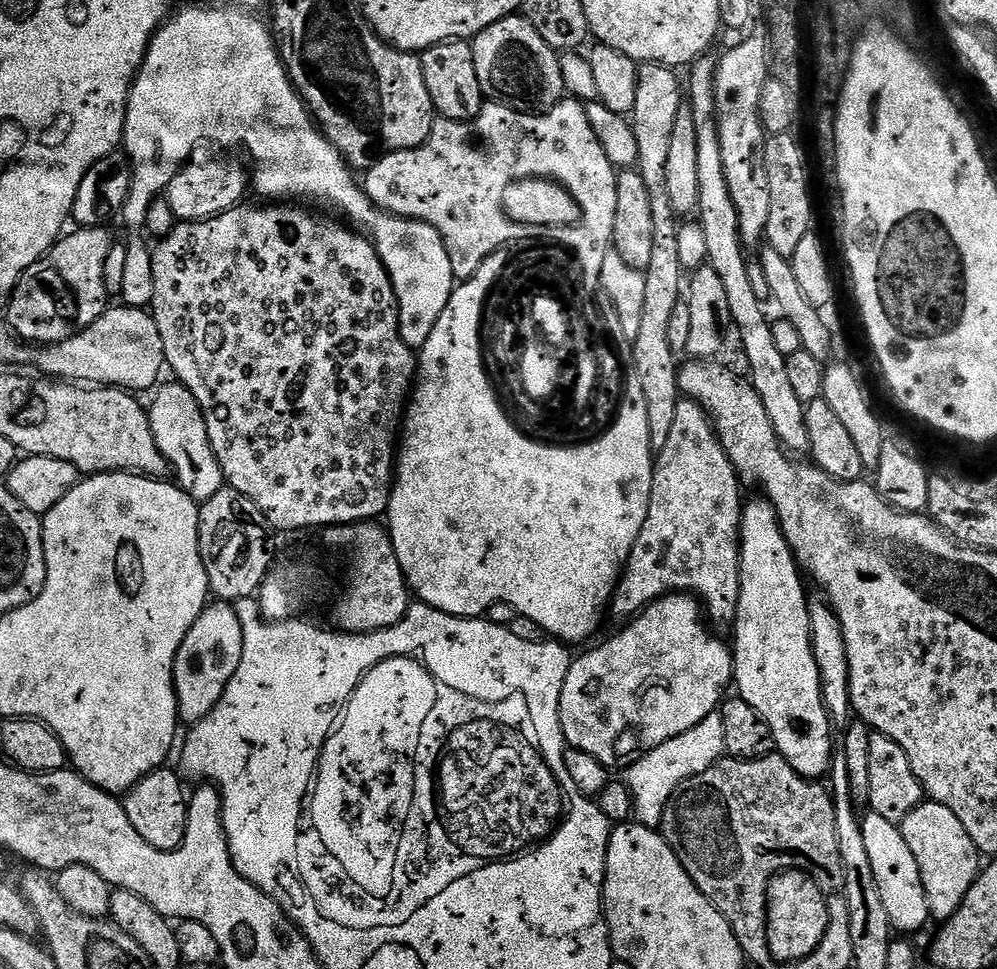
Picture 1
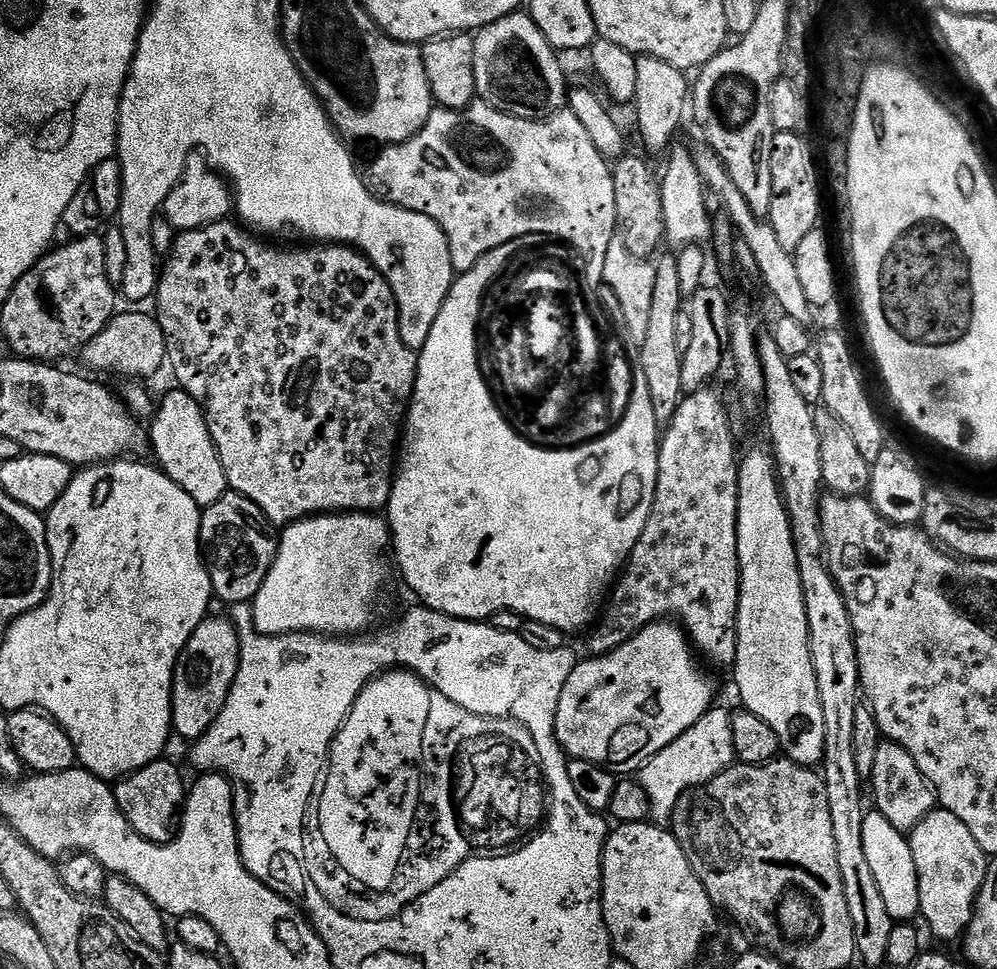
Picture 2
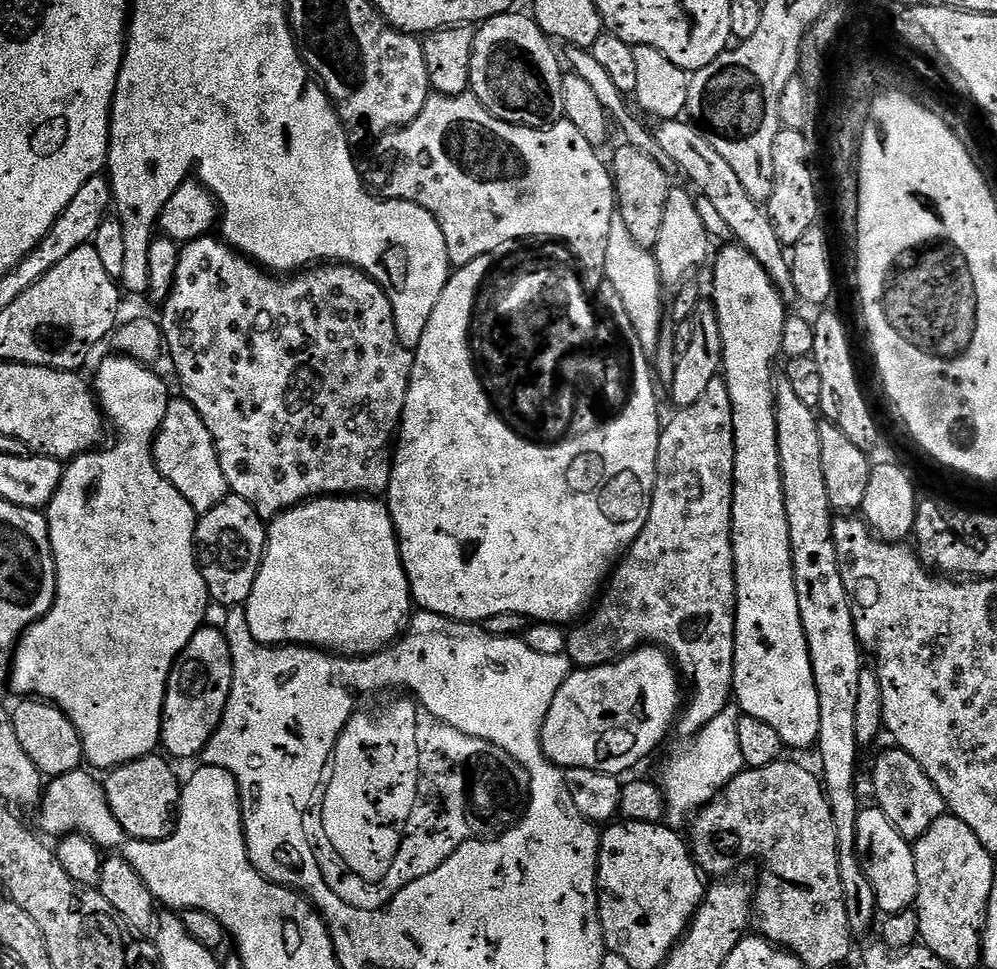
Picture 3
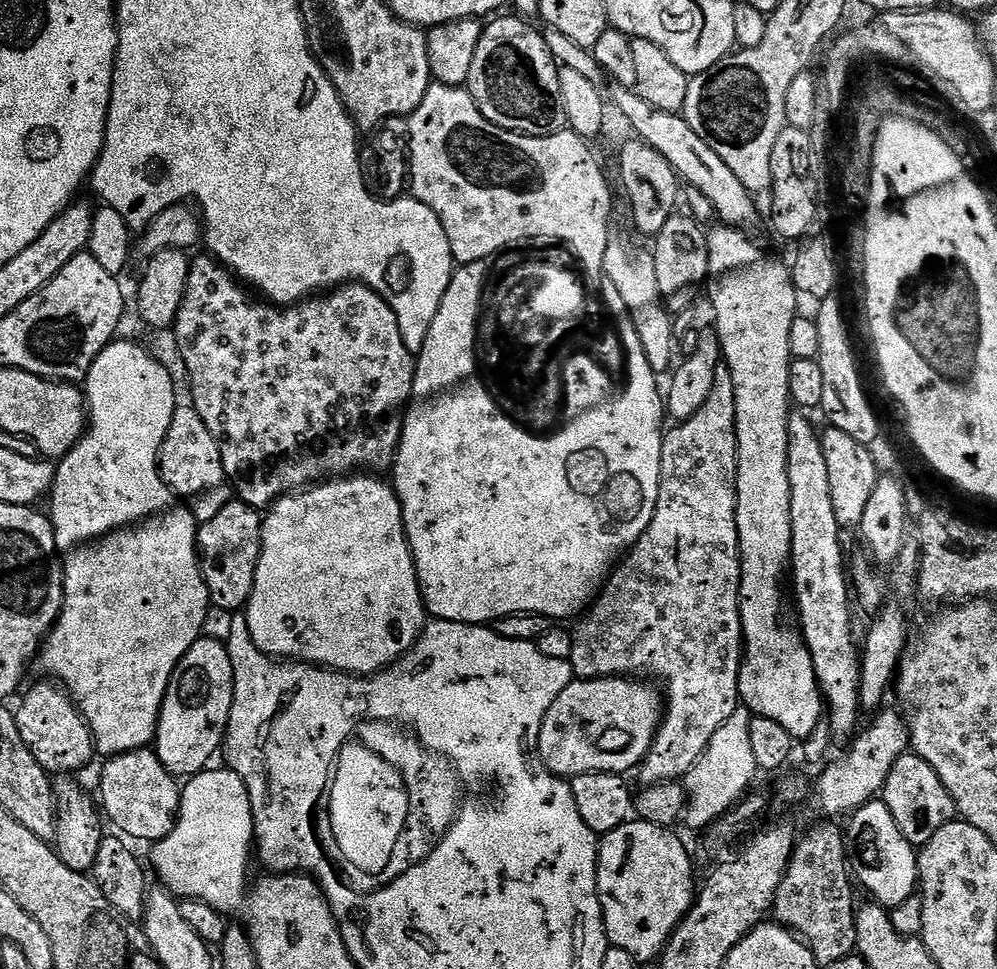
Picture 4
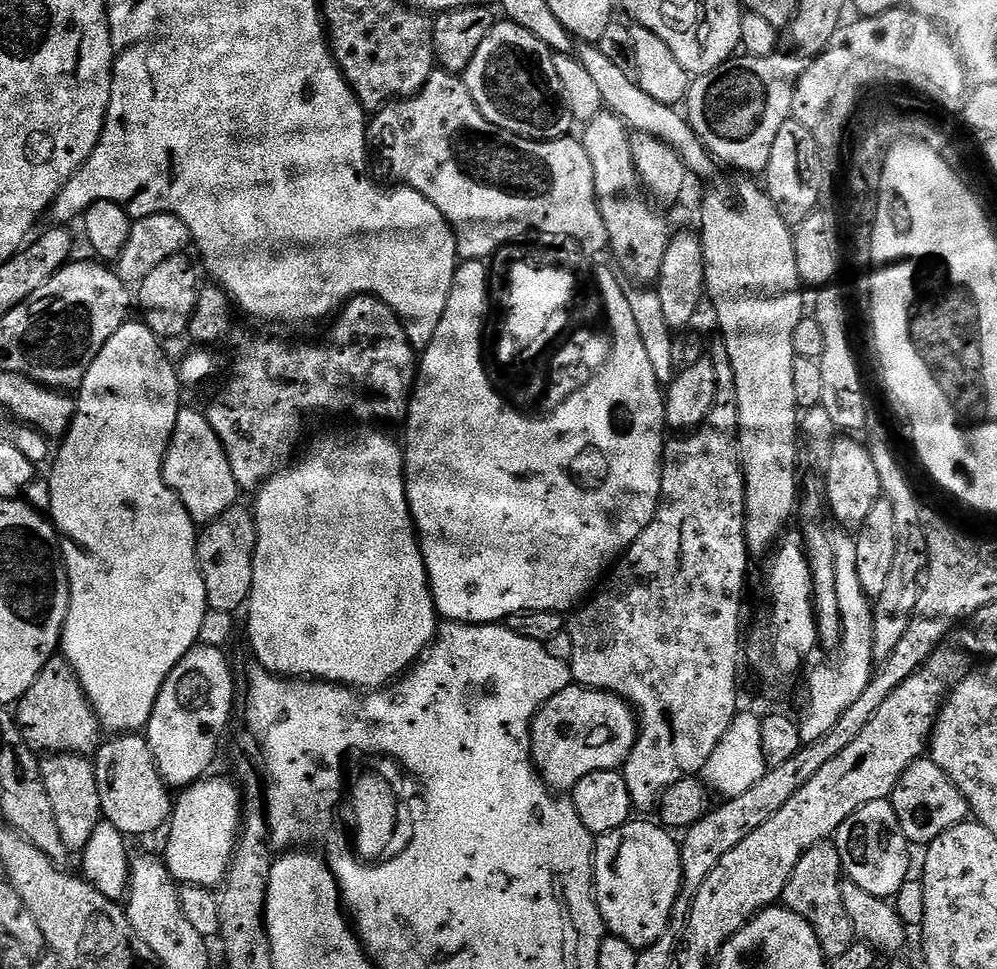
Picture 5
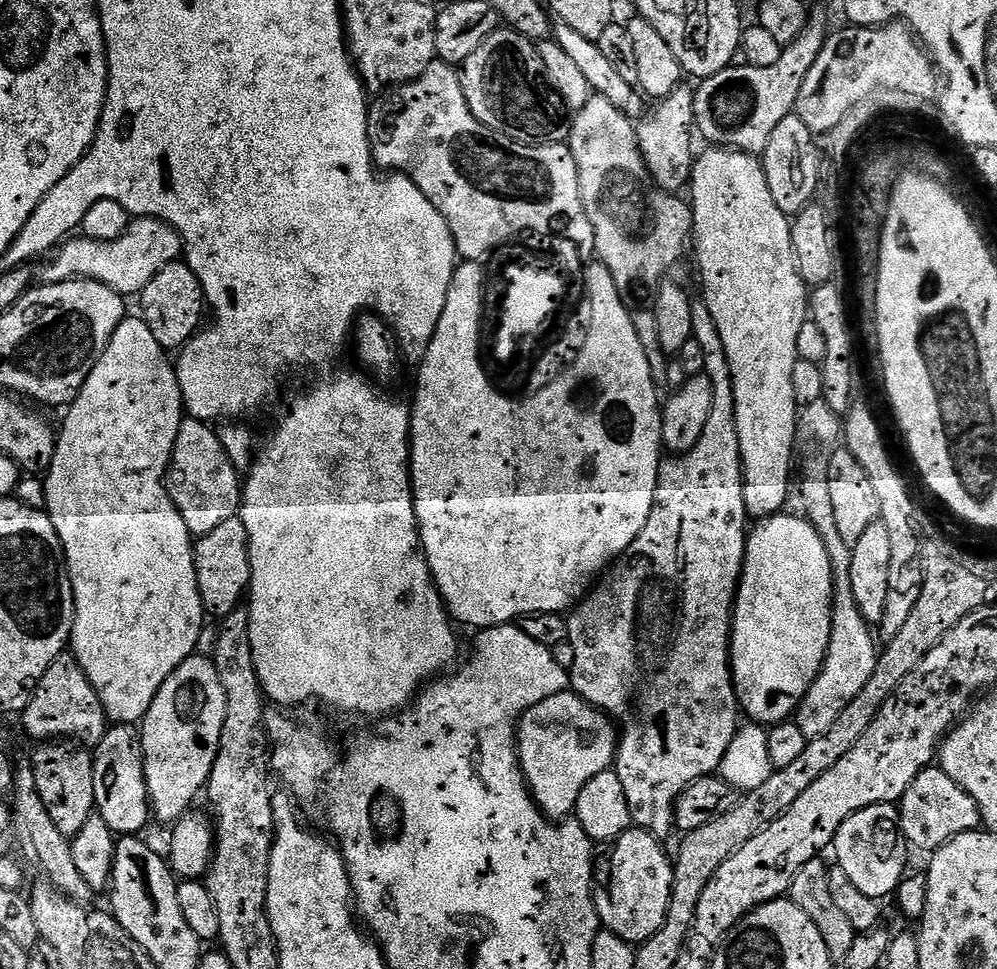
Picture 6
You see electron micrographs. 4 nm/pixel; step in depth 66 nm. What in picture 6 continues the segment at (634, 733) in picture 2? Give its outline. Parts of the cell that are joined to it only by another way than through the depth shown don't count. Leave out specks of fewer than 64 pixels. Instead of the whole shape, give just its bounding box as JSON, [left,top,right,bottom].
[518,690,617,818]

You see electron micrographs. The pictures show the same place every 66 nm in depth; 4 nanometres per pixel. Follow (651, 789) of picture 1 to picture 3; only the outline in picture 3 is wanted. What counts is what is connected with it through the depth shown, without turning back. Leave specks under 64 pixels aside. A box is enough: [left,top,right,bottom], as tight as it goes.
[658,706,744,830]

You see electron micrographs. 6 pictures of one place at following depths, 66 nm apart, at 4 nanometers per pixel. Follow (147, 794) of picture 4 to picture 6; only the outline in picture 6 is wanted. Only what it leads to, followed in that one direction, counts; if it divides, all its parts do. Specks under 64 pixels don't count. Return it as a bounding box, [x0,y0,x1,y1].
[94,724,153,836]

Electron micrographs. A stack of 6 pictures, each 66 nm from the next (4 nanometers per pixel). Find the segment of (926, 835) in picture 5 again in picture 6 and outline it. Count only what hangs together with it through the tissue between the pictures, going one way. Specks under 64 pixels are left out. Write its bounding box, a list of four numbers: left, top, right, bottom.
[899,766,981,854]

